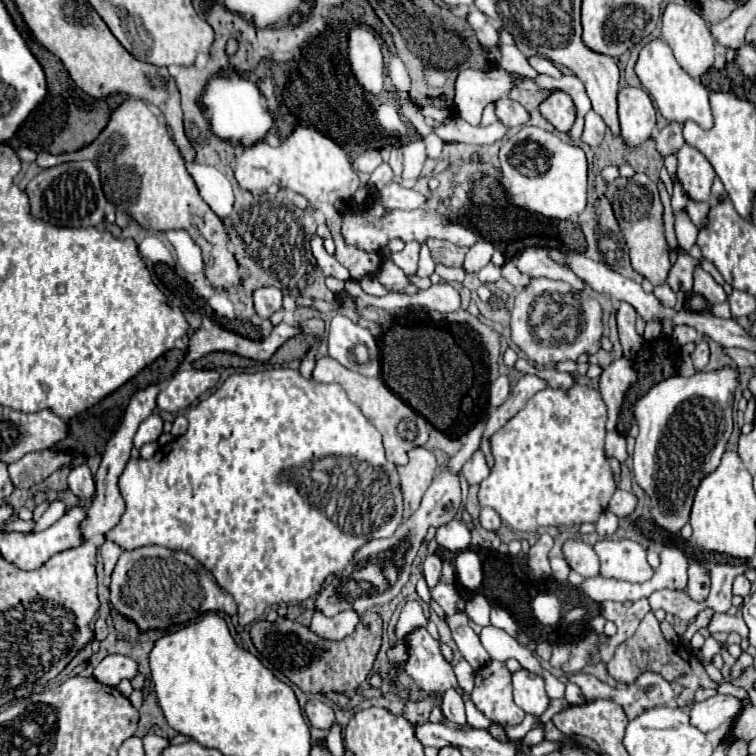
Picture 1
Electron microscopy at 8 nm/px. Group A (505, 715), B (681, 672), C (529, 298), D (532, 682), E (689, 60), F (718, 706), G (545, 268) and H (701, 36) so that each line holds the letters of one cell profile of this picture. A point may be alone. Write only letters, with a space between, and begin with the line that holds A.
A
B
C
D
E H
F
G

